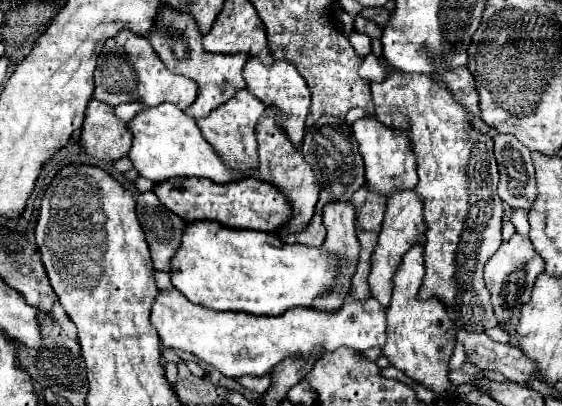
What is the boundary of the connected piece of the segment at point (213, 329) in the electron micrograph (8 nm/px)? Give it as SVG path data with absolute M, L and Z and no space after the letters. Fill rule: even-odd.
M166 289L158 291L150 319L164 347L186 351L232 379L242 375L268 375L274 365L284 361L284 357L308 357L314 347L334 351L340 345L346 345L364 353L370 347L384 347L386 341L384 309L372 297L368 301L348 301L336 313L292 307L292 311L284 311L284 315L278 317L256 317L234 311L218 313L190 303L176 289Z

